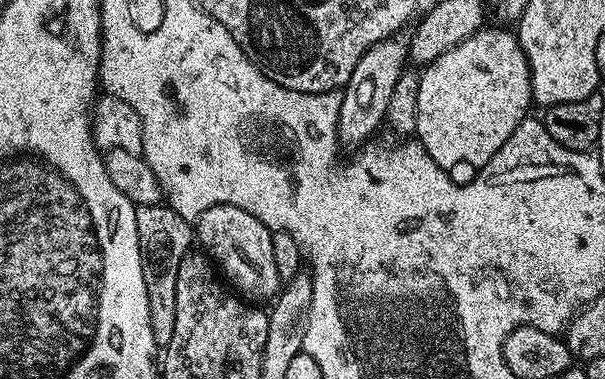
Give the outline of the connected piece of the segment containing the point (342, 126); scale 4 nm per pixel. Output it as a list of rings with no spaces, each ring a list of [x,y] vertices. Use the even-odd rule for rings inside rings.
[[[393,36],[382,40],[370,47],[362,60],[358,60],[347,86],[343,87],[340,94],[340,116],[336,133],[343,145],[345,142],[348,146],[356,146],[355,148],[363,147],[371,139],[368,137],[385,121],[394,86],[400,74],[406,70],[404,62],[409,61],[408,42],[402,39],[403,37]]]

